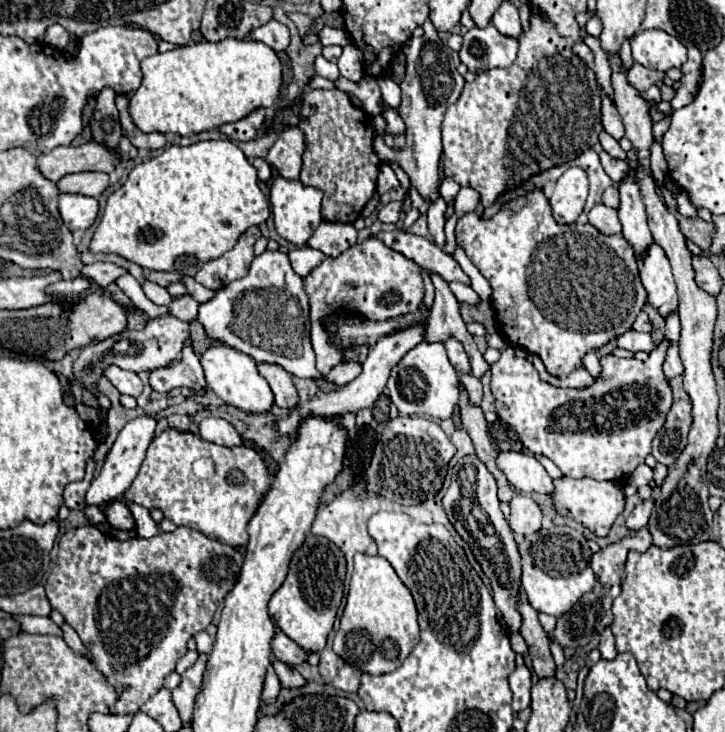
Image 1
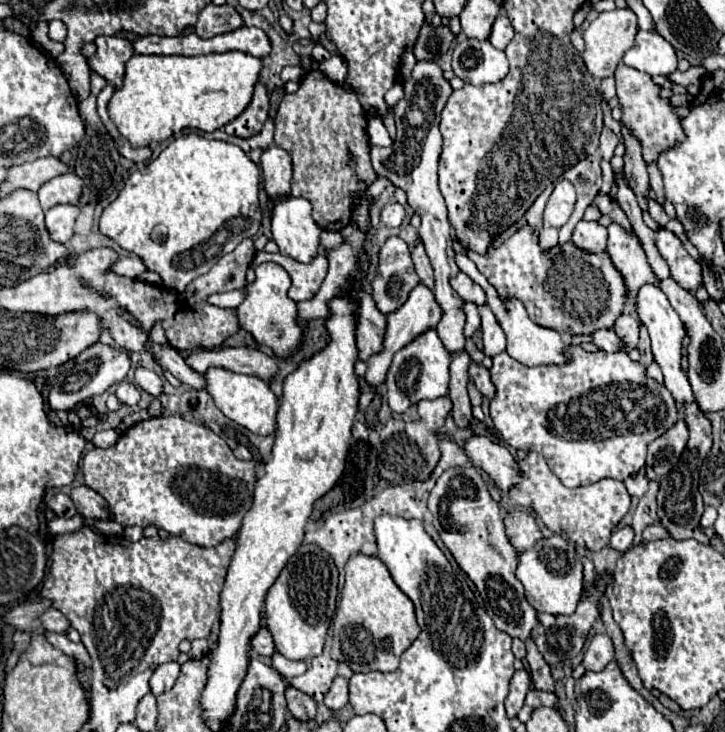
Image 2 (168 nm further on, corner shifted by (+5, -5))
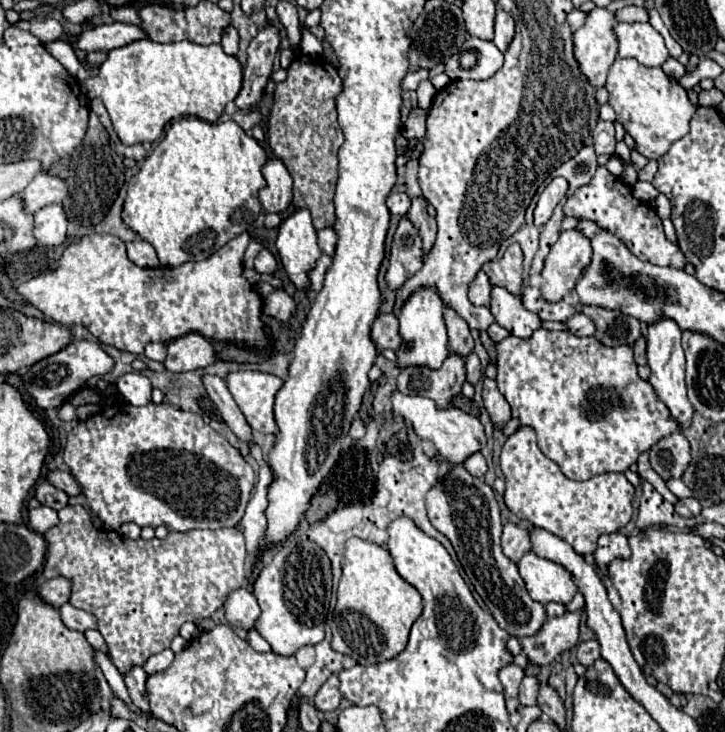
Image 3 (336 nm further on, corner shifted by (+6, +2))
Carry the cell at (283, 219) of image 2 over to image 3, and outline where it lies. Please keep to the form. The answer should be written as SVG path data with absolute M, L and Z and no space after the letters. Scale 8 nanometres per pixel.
M295 209L289 217L283 219L275 247L289 281L293 281L299 291L305 291L309 283L307 271L313 269L315 261L321 257L317 231L311 223L309 209Z

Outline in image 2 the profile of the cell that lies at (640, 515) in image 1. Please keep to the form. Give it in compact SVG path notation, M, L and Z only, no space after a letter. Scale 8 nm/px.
M626 526L626 528L620 528L612 534L608 546L616 552L626 552L632 546L632 540L634 540L634 530L630 526Z

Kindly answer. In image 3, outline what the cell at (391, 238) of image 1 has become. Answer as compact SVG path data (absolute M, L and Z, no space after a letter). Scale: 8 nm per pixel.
M479 271L475 281L469 285L469 291L467 291L467 297L473 305L489 305L489 295L491 295L491 283L489 283L489 277Z

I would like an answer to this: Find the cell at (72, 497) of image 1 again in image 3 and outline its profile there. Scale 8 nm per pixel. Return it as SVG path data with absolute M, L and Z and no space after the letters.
M47 481L39 485L39 489L35 491L35 497L41 501L41 505L47 505L47 507L51 507L55 511L61 511L63 507L69 505L69 497L61 489L53 487Z

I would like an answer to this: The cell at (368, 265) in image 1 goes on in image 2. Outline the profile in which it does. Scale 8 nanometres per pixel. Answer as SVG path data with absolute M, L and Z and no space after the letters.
M398 236L388 238L384 248L380 250L380 266L372 282L378 310L382 314L398 310L418 282L420 280L414 272L414 262L410 260L408 244Z

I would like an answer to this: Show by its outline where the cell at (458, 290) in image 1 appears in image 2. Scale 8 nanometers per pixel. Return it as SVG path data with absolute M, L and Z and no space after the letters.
M480 306L480 316L482 316L482 338L484 338L484 354L486 356L496 356L498 352L506 350L506 336L496 322L494 314L490 312L488 306Z

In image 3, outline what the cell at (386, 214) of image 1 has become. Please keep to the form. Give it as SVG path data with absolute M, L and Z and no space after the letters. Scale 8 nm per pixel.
M391 193L387 197L387 207L391 215L405 215L411 207L411 199L405 193Z

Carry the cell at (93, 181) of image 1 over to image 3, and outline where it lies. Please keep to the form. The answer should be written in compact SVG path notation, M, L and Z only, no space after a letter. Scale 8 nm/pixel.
M39 173L21 193L27 213L35 213L51 203L61 203L65 195L67 181L63 181L61 177L51 177L49 173Z

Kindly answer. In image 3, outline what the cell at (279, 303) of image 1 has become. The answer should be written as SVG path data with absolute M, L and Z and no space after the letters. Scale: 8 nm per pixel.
M269 249L259 251L259 255L255 257L255 271L257 273L275 275L275 271L277 271L277 259L275 259L275 255Z

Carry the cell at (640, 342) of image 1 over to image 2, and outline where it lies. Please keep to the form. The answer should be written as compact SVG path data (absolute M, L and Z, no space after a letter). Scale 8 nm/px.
M598 330L598 332L592 332L590 334L592 338L592 344L600 350L606 350L606 352L616 352L620 346L622 346L622 340L616 336L616 332L612 330Z

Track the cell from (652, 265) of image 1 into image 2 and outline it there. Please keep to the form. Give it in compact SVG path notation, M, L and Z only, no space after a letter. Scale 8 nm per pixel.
M644 284L638 292L638 306L636 306L636 312L642 320L642 324L648 328L650 332L650 340L652 340L652 354L654 354L654 362L662 368L662 374L664 374L664 386L670 390L672 398L678 402L678 404L690 404L692 402L692 390L690 390L690 384L688 384L688 378L686 374L682 372L682 340L686 336L686 330L684 330L684 324L682 320L678 320L678 314L674 312L674 308L670 306L670 302L666 300L666 294L656 288L656 286L650 286L650 284Z

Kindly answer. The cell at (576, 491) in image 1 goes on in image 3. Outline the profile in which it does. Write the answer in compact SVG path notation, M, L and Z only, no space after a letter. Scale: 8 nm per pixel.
M517 429L515 435L511 435L503 447L501 453L501 469L505 475L505 505L511 513L515 513L519 519L525 519L533 523L535 527L541 527L559 539L567 541L577 553L587 555L597 549L597 539L603 533L613 533L627 525L627 521L633 515L633 497L635 487L625 479L623 473L601 473L587 481L569 481L561 469L549 461L537 447L537 439L533 429Z

